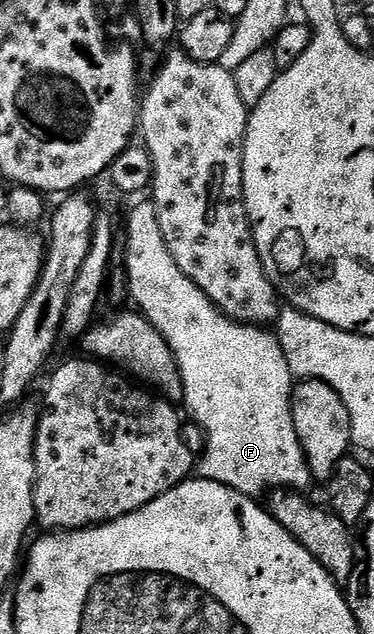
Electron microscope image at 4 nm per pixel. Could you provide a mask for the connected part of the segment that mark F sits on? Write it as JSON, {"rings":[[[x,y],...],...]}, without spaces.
{"rings":[[[144,199],[141,205],[136,205],[132,209],[132,214],[128,217],[128,261],[126,260],[126,293],[137,310],[144,314],[144,318],[159,331],[166,339],[168,346],[172,348],[172,354],[176,356],[178,371],[182,375],[182,387],[184,388],[183,408],[188,408],[188,413],[200,424],[200,429],[204,432],[204,458],[199,458],[198,473],[206,481],[217,481],[226,487],[230,487],[239,493],[245,493],[247,497],[253,499],[263,498],[263,493],[278,489],[291,489],[293,491],[304,491],[308,484],[313,484],[314,478],[308,461],[304,457],[304,452],[300,446],[298,435],[294,431],[294,419],[292,418],[292,391],[294,388],[294,378],[290,367],[286,363],[286,355],[282,355],[282,347],[278,343],[275,332],[258,325],[242,325],[239,321],[231,321],[224,312],[211,301],[208,296],[186,274],[180,270],[178,263],[170,255],[170,251],[164,242],[162,231],[158,227],[158,215],[156,206],[151,200]]]}

